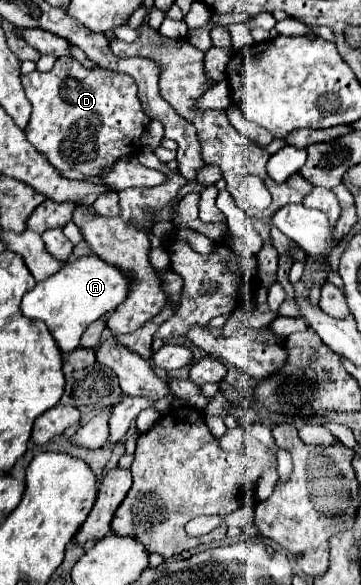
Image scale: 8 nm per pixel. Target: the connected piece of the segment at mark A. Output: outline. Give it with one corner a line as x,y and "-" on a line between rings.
97,255
71,259
59,273
37,283
35,289
25,293
21,301
21,313
29,319
41,319
51,331
63,353
71,353
79,347
79,337
95,321
105,317
105,313
115,311
121,305
129,291
129,279
121,269
105,263

